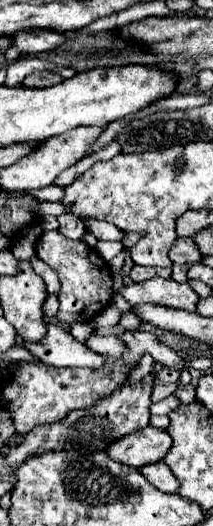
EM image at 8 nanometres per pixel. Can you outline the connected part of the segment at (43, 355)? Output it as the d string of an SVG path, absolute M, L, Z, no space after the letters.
M47 324L47 336L39 344L25 342L25 348L33 352L41 362L51 366L81 366L81 368L101 368L107 356L89 350L85 344L77 342L65 328Z

